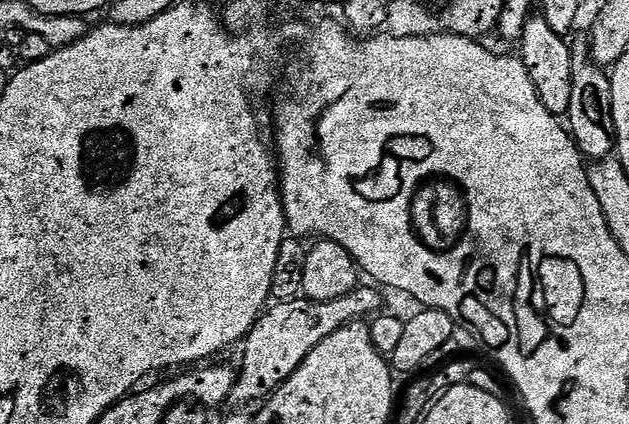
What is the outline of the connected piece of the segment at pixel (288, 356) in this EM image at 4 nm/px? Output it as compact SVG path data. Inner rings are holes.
M358 286L350 290L350 294L342 294L342 298L334 298L330 302L299 298L300 300L284 300L281 304L273 303L265 308L256 319L255 326L249 330L248 335L242 341L244 357L241 358L240 364L238 363L236 381L230 397L231 403L236 403L233 404L236 406L248 406L251 400L256 400L255 402L267 400L281 384L288 381L290 374L294 374L298 366L302 366L302 362L306 362L306 354L310 354L310 350L314 350L314 346L322 342L322 338L330 338L330 334L334 334L334 330L342 330L342 326L355 324L377 315L383 309L380 307L384 304L383 298L380 297L381 289L376 286L368 287L372 288Z

